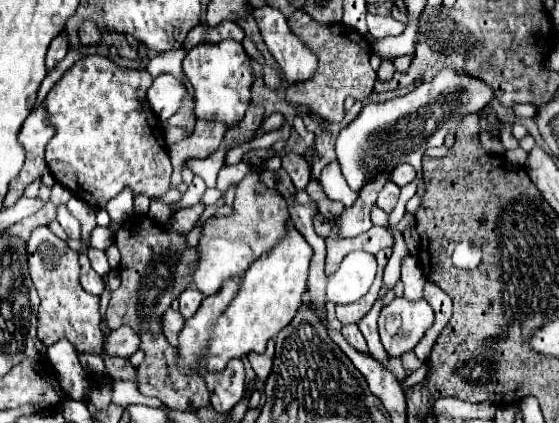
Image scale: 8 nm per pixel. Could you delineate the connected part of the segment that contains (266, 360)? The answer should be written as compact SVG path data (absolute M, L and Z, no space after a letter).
M274 340L268 342L266 352L262 352L262 354L254 354L252 352L248 356L248 360L250 360L250 364L252 364L252 368L254 368L254 372L256 372L256 376L260 380L266 380L268 378L268 374L272 370L272 358L274 358Z

